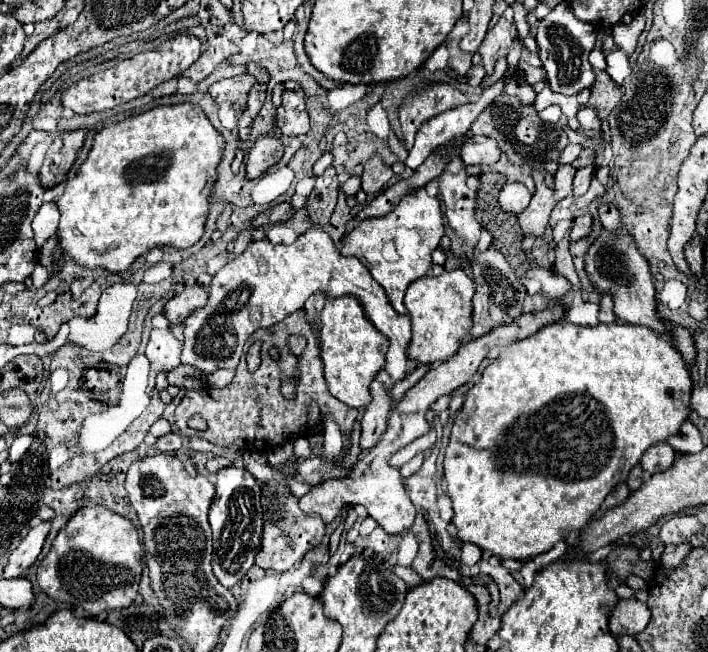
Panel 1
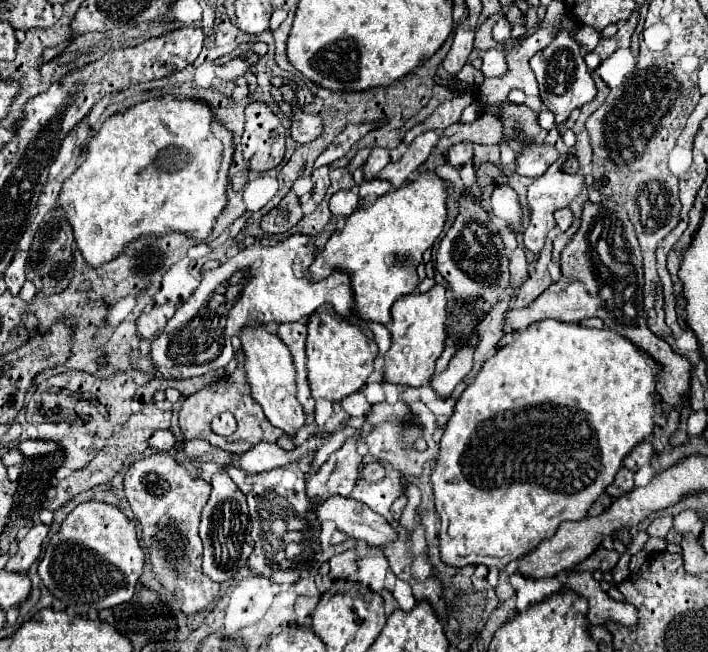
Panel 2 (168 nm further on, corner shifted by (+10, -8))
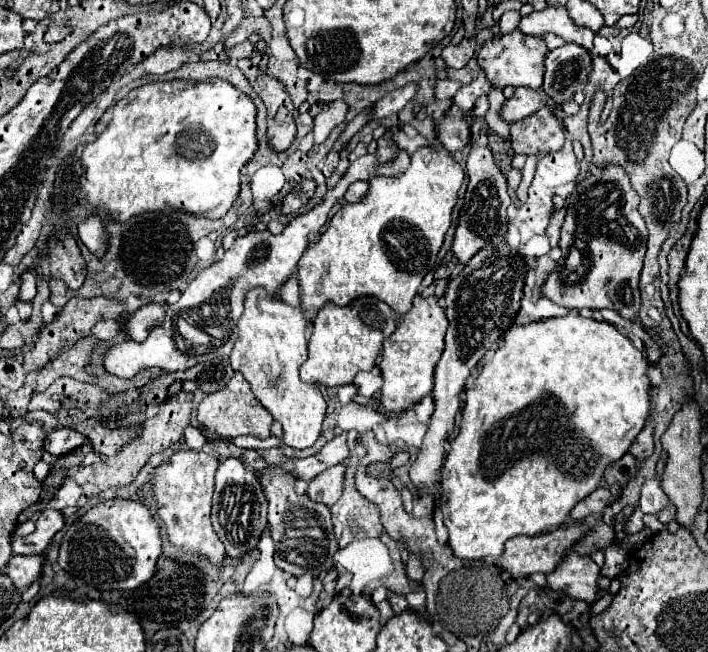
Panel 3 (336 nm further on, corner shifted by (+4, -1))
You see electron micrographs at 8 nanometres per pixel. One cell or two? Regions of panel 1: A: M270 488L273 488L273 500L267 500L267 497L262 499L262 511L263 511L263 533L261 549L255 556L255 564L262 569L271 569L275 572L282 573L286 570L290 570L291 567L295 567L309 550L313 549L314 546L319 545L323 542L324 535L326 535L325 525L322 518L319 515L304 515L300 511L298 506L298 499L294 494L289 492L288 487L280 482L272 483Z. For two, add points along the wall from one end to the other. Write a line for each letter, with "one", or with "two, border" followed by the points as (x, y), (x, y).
A: one

